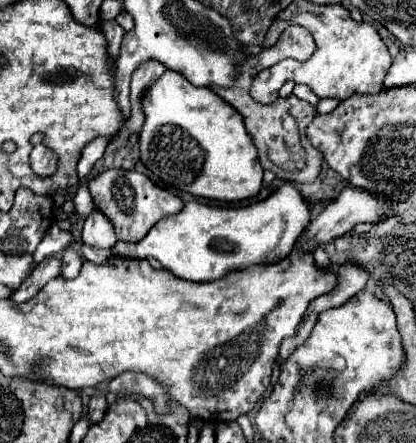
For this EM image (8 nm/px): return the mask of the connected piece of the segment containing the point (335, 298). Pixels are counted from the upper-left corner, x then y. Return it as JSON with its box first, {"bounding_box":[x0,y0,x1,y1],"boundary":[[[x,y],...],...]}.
{"bounding_box":[279,263,369,361],"boundary":[[[353,263],[341,265],[337,269],[337,285],[331,291],[327,291],[325,295],[319,295],[317,299],[313,299],[313,303],[309,303],[309,311],[305,313],[305,319],[301,321],[301,327],[297,327],[297,335],[281,341],[281,347],[279,347],[281,361],[285,361],[295,351],[295,347],[299,347],[311,335],[317,315],[321,311],[347,303],[353,295],[357,295],[365,287],[367,279],[369,279],[369,275],[365,269],[361,269]]]}

